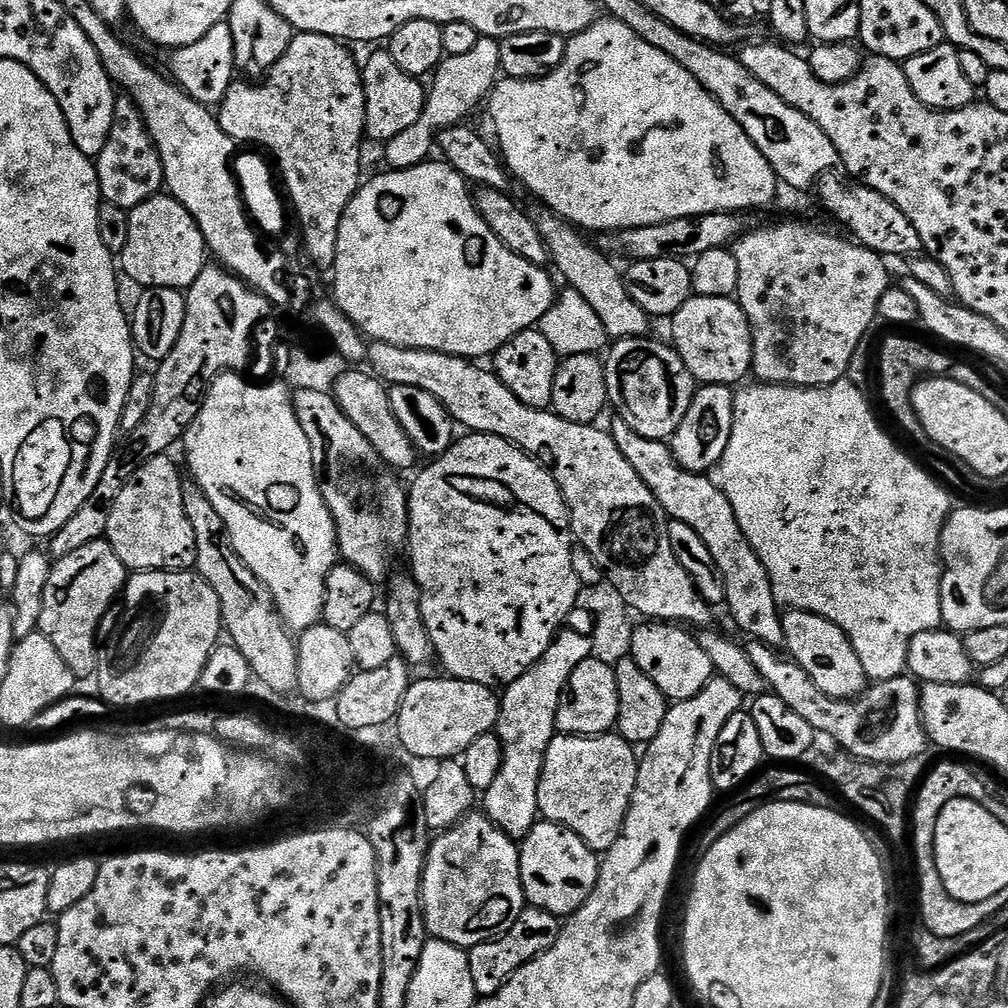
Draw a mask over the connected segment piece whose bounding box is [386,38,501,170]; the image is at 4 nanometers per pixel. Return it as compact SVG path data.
M482 38L470 54L458 54L440 61L440 67L431 77L432 88L427 89L428 100L424 103L424 113L410 130L402 130L392 140L387 141L388 164L392 170L401 168L413 168L425 163L428 156L434 152L434 141L442 130L453 128L455 124L463 124L469 118L468 115L476 107L483 105L491 97L496 81L501 75L500 71L500 41L491 38Z

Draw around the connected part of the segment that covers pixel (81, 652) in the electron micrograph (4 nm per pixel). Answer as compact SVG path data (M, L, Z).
M107 539L90 542L74 550L74 554L66 554L53 563L45 596L42 598L38 631L50 638L50 642L54 642L54 650L62 654L62 662L70 666L76 677L95 677L98 655L96 631L99 630L112 599L115 596L117 599L123 593L129 575L129 569L125 568L118 554L114 554Z

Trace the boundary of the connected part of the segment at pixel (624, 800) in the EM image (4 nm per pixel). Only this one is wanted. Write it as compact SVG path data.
M558 734L550 742L546 750L544 765L540 771L538 782L539 815L549 824L561 824L578 838L585 840L593 852L603 854L618 842L620 832L624 828L624 819L634 794L634 786L638 778L638 752L619 734L602 736L566 736Z

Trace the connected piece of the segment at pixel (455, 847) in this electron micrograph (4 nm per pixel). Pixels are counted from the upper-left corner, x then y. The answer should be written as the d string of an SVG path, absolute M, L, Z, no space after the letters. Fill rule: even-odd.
M480 810L469 812L453 828L443 829L437 836L440 837L429 843L422 878L424 921L429 937L467 950L487 940L494 940L497 936L503 936L510 930L510 926L514 926L514 922L518 922L526 907L517 841L506 835Z

